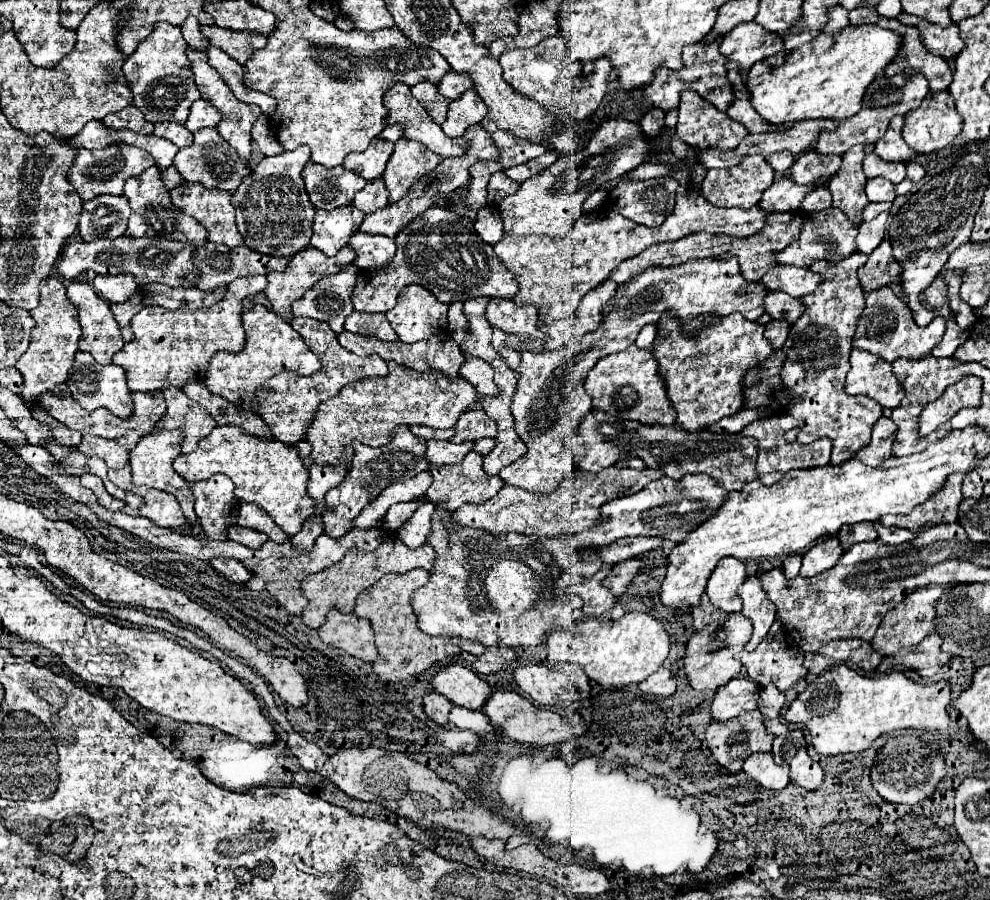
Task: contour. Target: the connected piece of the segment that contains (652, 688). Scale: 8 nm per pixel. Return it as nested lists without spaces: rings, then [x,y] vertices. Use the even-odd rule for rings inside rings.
[[[660,667],[656,673],[640,683],[640,691],[648,695],[672,695],[676,691],[676,677],[670,669]]]

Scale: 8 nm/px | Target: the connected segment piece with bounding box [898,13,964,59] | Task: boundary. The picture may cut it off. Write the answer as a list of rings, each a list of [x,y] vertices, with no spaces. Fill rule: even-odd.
[[[900,13],[898,15],[898,21],[904,23],[904,25],[916,27],[920,31],[922,43],[926,45],[926,49],[932,55],[940,55],[944,59],[952,59],[964,47],[964,41],[958,35],[958,25],[950,25],[948,29],[942,29],[940,25],[928,23],[926,19],[920,19],[920,17],[908,15],[908,13]]]

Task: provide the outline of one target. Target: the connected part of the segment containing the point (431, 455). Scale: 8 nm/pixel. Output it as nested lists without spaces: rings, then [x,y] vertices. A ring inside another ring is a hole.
[[[428,441],[428,449],[424,453],[424,457],[428,459],[430,467],[438,467],[438,465],[456,465],[464,459],[464,455],[468,451],[472,451],[474,443],[472,441],[464,441],[464,443],[452,443],[452,441]]]

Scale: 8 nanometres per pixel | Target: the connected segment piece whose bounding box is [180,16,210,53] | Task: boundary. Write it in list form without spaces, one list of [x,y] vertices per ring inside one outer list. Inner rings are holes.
[[[189,16],[180,26],[182,35],[187,45],[196,49],[196,51],[206,51],[210,47],[208,39],[204,39],[204,35],[200,33],[200,23],[194,19],[194,16]]]

